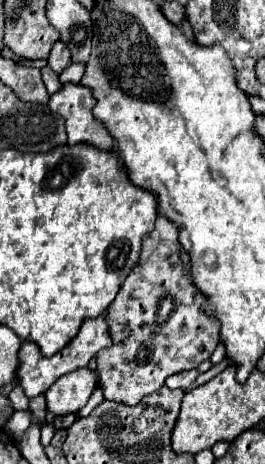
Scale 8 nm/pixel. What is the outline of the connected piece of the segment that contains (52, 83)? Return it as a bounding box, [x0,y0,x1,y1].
[42,66,62,96]

